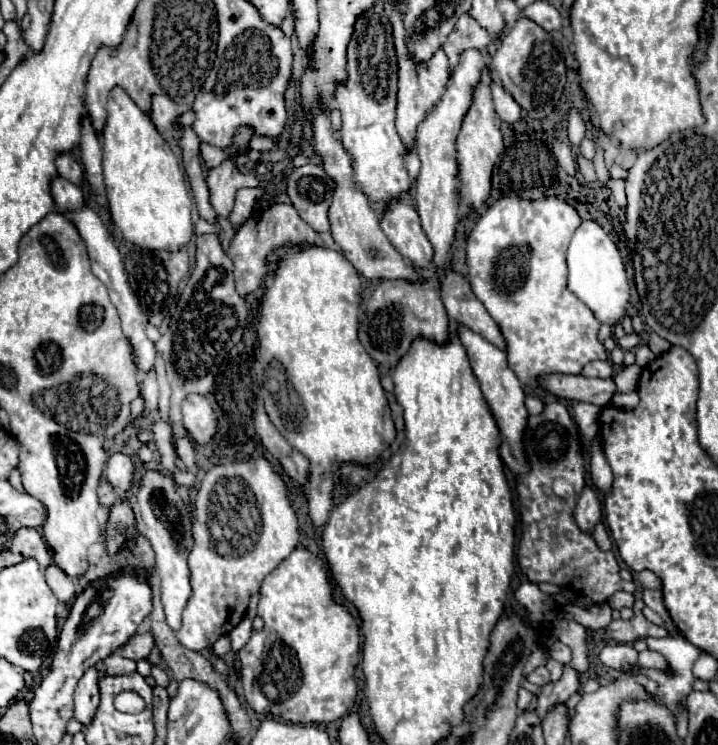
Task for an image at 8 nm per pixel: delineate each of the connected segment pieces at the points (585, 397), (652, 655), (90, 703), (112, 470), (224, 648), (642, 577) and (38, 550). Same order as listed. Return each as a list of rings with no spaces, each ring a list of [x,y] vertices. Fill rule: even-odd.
[[[543,374],[541,376],[541,390],[549,392],[551,396],[565,398],[565,400],[579,400],[589,402],[595,406],[607,406],[615,384],[611,378],[585,378],[585,376],[573,376],[573,374]]]
[[[643,650],[643,652],[639,652],[637,664],[641,668],[651,668],[651,670],[659,670],[659,672],[671,674],[671,670],[669,670],[667,660],[663,658],[663,654],[659,654],[655,650]]]
[[[91,668],[83,674],[75,688],[75,720],[83,726],[91,724],[93,714],[99,706],[99,686],[97,686],[97,668]]]
[[[113,452],[105,466],[105,478],[111,482],[111,486],[129,490],[135,482],[135,464],[133,460],[123,452]]]
[[[221,636],[215,644],[211,644],[211,656],[217,656],[217,658],[221,658],[221,656],[225,656],[229,650],[231,650],[231,640],[229,640],[229,636]]]
[[[643,570],[643,572],[639,572],[639,582],[641,582],[641,586],[643,588],[653,588],[653,590],[661,590],[661,582],[659,582],[659,578],[651,572],[651,570]]]
[[[21,528],[11,542],[11,552],[19,552],[25,558],[35,558],[39,562],[41,570],[47,570],[47,566],[51,564],[51,552],[49,546],[45,542],[45,538],[41,536],[39,530],[33,528]]]

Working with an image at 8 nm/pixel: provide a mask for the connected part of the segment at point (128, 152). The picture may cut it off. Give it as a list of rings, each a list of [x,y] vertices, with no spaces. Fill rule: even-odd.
[[[115,86],[109,94],[107,122],[101,140],[111,218],[123,238],[151,250],[183,248],[193,236],[191,198],[185,176],[171,146],[159,134],[149,114],[145,114],[121,86]]]

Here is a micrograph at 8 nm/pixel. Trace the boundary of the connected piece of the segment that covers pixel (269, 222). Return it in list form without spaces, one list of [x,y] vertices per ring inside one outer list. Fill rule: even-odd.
[[[271,204],[265,210],[255,210],[251,214],[251,218],[237,230],[229,250],[225,250],[225,254],[235,264],[237,292],[241,296],[247,296],[247,294],[259,290],[263,276],[269,272],[269,266],[265,264],[265,256],[271,250],[281,248],[285,244],[313,244],[313,242],[317,242],[317,232],[299,218],[299,214],[295,212],[295,208],[291,204]]]

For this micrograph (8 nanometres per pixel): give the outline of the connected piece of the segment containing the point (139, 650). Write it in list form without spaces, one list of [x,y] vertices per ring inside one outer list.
[[[141,634],[133,640],[129,640],[125,644],[125,658],[131,658],[131,660],[143,660],[149,656],[149,652],[153,650],[153,638],[151,634]]]

